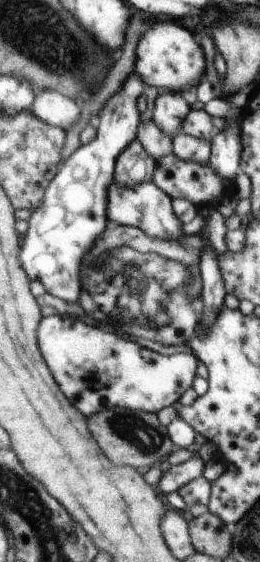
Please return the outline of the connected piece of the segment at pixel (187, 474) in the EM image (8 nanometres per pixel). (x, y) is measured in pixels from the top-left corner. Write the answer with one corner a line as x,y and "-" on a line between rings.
195,454
188,462
171,465
158,483
161,495
167,496
178,493
183,486
192,482
194,478
198,478
198,475
204,474
204,465
205,462
198,457
198,454

